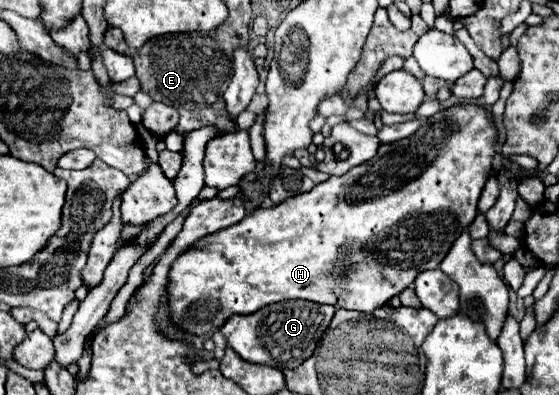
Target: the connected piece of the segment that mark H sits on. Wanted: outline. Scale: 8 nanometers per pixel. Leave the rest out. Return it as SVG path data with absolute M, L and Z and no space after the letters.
M456 104L448 110L440 110L434 116L428 118L428 122L424 122L416 134L400 140L400 142L392 142L392 144L380 144L378 154L364 162L362 166L356 166L352 170L348 170L344 176L330 176L326 182L316 184L308 194L300 194L294 196L290 200L284 200L278 206L272 208L258 208L254 212L250 212L242 222L220 230L216 234L210 234L206 238L200 240L200 244L192 246L188 252L184 252L170 268L170 276L168 276L168 298L170 298L170 308L172 308L172 320L174 324L178 324L180 328L184 328L186 332L194 332L194 334L208 334L214 328L220 328L230 316L234 314L250 314L260 310L266 304L272 302L280 302L280 300L288 300L288 298L302 298L302 300L310 300L316 304L330 304L334 308L346 308L346 310L358 310L358 312L374 312L376 308L384 306L390 298L398 296L402 290L406 290L408 286L412 286L412 282L416 280L416 276L424 270L434 270L440 266L440 262L444 260L444 256L448 254L452 242L470 226L470 222L476 218L478 212L478 198L488 182L488 178L492 176L492 160L494 154L498 150L500 142L498 142L498 128L494 124L492 114L478 104Z

